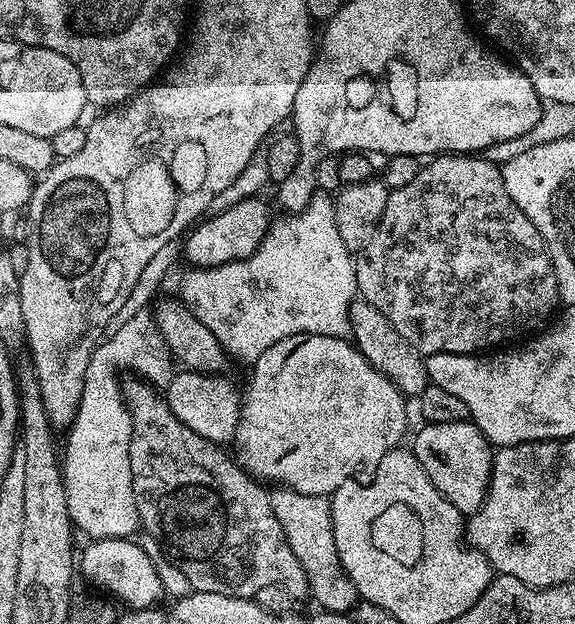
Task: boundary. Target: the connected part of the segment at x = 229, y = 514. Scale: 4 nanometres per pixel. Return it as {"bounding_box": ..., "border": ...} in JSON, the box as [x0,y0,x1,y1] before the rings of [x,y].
{"bounding_box":[120,376,307,599],"border":[[[124,376],[120,391],[132,417],[130,476],[140,525],[145,531],[148,529],[147,537],[155,538],[182,576],[190,580],[193,591],[255,599],[261,588],[278,584],[287,588],[293,599],[307,599],[306,572],[298,556],[290,552],[290,544],[286,544],[282,524],[278,524],[278,516],[270,508],[269,491],[229,451],[229,455],[224,451],[227,449],[198,436],[194,428],[186,428],[174,416],[167,397],[151,382],[139,376]]]}

